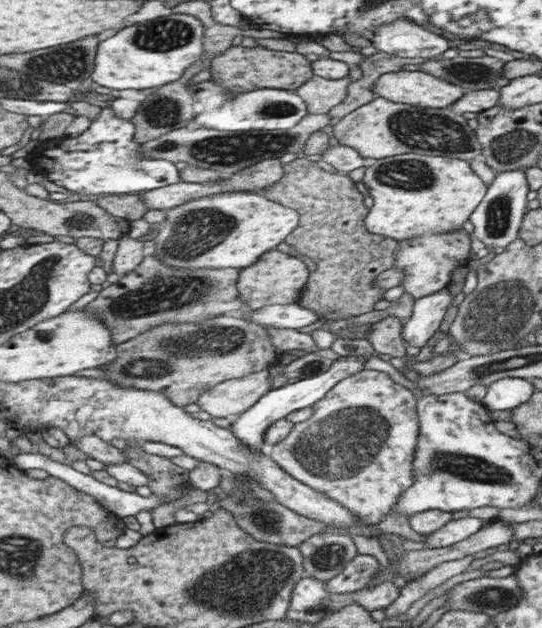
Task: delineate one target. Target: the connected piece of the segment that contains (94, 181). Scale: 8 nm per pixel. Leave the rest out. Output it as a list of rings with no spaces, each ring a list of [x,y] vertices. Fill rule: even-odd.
[[[108,106],[103,108],[97,118],[91,122],[89,128],[76,138],[63,137],[62,139],[39,143],[30,153],[29,158],[34,166],[33,168],[50,182],[53,181],[60,187],[82,195],[142,194],[182,181],[181,171],[178,171],[178,167],[174,165],[173,161],[144,158],[144,154],[140,150],[142,143],[134,140],[134,135],[135,125],[133,120],[116,116],[114,108]]]

